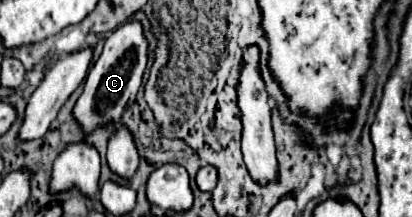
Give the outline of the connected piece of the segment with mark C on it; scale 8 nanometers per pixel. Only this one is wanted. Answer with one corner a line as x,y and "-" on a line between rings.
129,19
127,23
119,25
111,37
105,41
103,53
97,59
97,63
91,67
87,79
85,79
85,91
79,97
73,115
77,117
79,125
83,127
85,135
91,133
97,125
105,125
109,121
119,121
127,105
131,105
137,97
137,91
143,85
143,73
147,71
147,49
149,41
145,37
143,25
135,19

